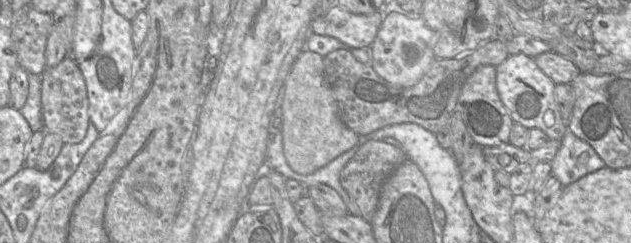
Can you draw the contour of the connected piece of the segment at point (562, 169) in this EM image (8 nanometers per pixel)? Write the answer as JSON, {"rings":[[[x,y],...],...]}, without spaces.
{"rings":[[[568,127],[550,165],[551,174],[563,187],[606,166],[593,147],[578,138]]]}

